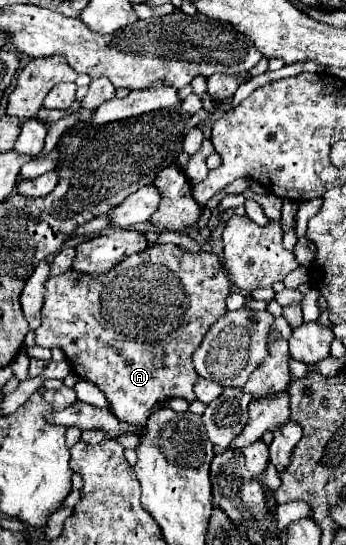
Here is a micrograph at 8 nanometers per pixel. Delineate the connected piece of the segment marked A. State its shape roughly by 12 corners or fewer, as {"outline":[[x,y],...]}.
{"outline":[[155,245],[45,283],[39,347],[111,411],[195,401],[191,355],[233,285]]}

